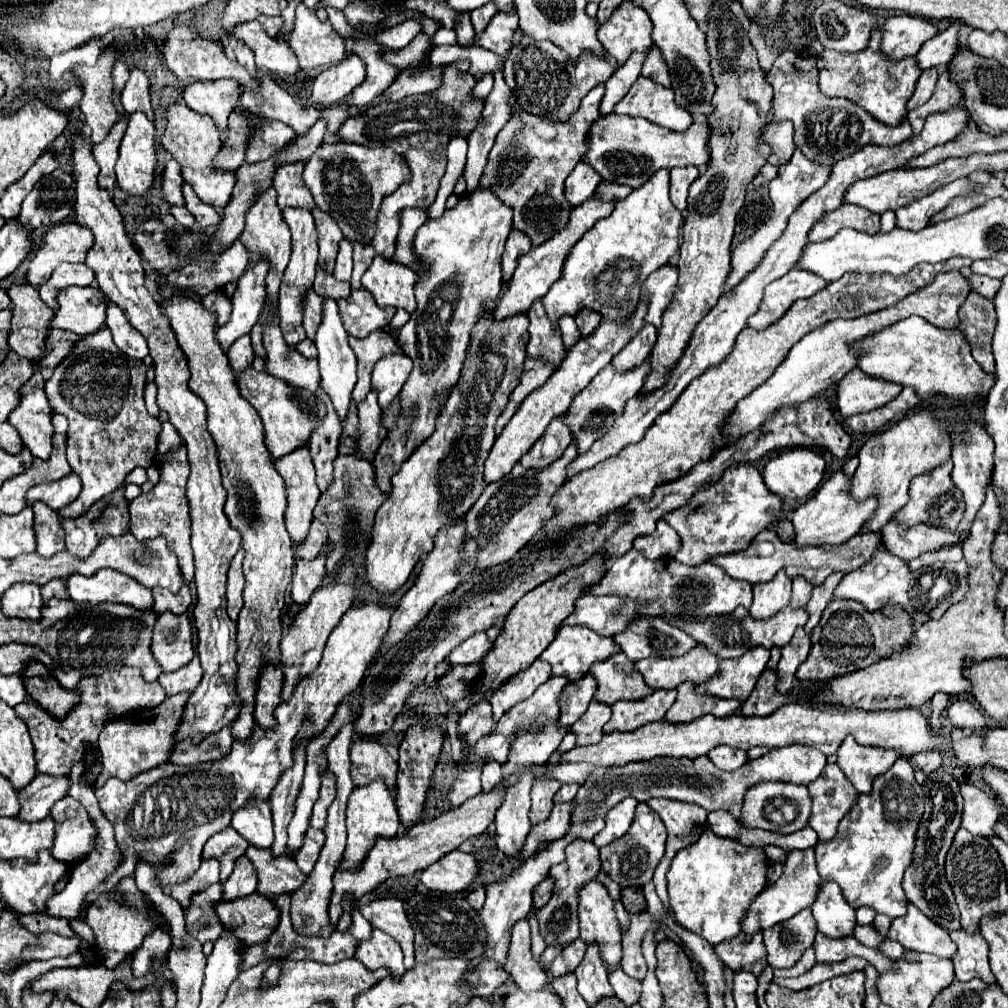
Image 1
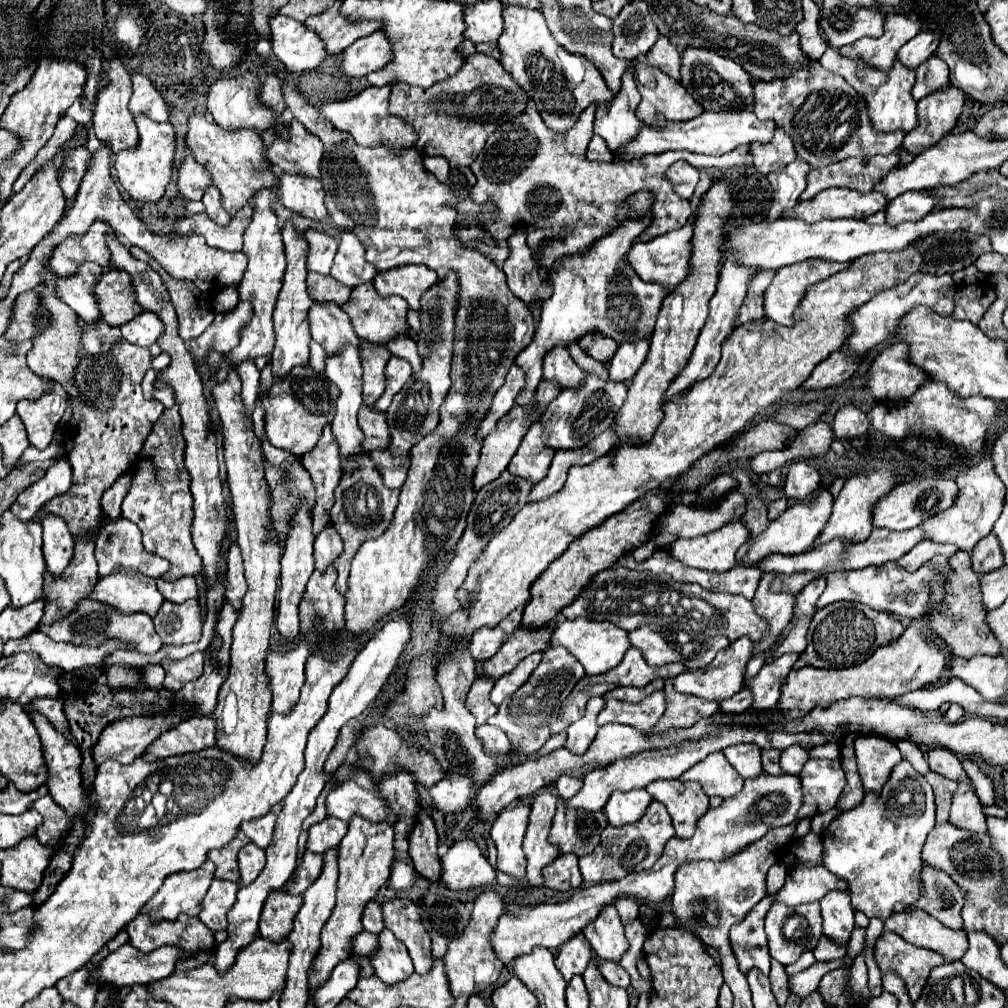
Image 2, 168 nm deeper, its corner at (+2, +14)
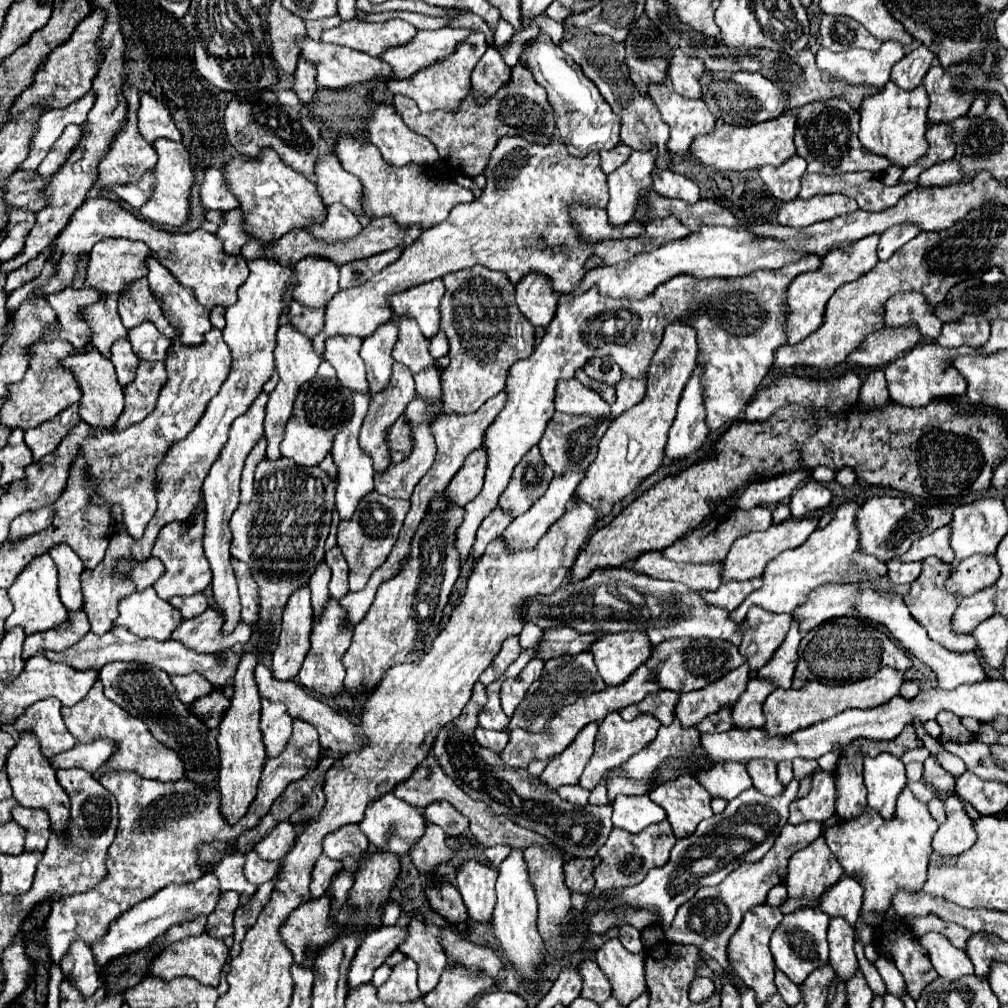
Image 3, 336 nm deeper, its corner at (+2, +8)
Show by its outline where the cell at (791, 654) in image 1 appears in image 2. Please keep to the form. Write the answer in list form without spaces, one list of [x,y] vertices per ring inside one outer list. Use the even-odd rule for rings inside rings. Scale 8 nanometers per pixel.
[[[784,654],[782,658],[762,666],[762,670],[756,676],[744,682],[744,688],[752,692],[752,698],[754,698],[752,708],[756,712],[772,712],[776,708],[776,702],[780,698],[780,686],[784,684],[796,658],[798,656],[794,654]]]

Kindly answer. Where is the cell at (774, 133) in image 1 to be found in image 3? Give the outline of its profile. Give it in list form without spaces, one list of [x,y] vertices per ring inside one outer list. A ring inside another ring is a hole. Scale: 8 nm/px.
[[[790,156],[780,166],[762,166],[758,168],[760,178],[770,188],[778,200],[794,200],[800,190],[800,178],[806,170],[806,162],[800,156]]]

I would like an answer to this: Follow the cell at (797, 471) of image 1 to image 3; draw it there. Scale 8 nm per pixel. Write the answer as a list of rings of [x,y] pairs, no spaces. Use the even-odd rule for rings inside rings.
[[[808,480],[806,484],[802,484],[800,488],[794,490],[792,498],[790,498],[790,510],[794,518],[802,518],[808,512],[814,512],[818,508],[826,508],[832,500],[832,492],[822,486],[816,480]]]

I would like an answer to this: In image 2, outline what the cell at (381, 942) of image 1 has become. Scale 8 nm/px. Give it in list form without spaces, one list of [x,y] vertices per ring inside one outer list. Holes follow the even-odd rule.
[[[384,930],[378,938],[380,938],[380,948],[370,956],[376,968],[376,976],[388,986],[398,984],[408,976],[412,976],[414,964],[404,944],[390,930]]]

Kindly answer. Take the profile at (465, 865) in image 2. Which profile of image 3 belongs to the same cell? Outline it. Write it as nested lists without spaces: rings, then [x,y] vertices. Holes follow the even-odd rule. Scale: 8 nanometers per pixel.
[[[476,860],[462,862],[456,870],[456,884],[472,920],[488,922],[496,904],[496,870]]]

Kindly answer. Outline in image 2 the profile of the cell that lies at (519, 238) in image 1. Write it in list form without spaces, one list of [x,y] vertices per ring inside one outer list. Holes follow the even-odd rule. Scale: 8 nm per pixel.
[[[516,232],[508,242],[510,242],[510,258],[502,266],[508,278],[508,288],[526,304],[534,302],[540,304],[540,300],[552,296],[548,276],[542,274],[540,264],[532,256],[524,232]]]

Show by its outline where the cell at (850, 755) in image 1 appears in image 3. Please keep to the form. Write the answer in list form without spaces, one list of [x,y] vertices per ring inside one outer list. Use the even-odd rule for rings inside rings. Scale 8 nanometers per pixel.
[[[878,754],[864,760],[864,784],[868,788],[868,806],[884,818],[892,818],[900,790],[906,786],[904,764],[892,754]]]

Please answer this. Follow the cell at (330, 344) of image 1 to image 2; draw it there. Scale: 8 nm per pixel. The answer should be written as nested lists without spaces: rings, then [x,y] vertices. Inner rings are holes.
[[[348,346],[348,348],[344,348],[344,352],[340,352],[336,356],[326,356],[326,376],[340,388],[340,398],[336,402],[336,416],[330,426],[332,426],[332,434],[336,436],[340,456],[342,456],[340,468],[344,474],[352,474],[360,468],[360,464],[358,464],[358,460],[354,460],[354,456],[366,454],[366,450],[362,448],[364,434],[358,426],[358,412],[362,408],[362,364],[360,364],[360,356],[358,356],[358,348]]]

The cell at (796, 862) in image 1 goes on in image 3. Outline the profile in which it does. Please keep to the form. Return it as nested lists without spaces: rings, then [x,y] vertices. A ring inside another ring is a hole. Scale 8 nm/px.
[[[850,876],[840,878],[816,900],[818,910],[826,912],[828,916],[842,916],[852,926],[858,920],[860,906],[862,906],[862,886]]]

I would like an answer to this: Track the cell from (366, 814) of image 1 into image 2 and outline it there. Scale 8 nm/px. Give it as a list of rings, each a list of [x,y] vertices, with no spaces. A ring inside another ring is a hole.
[[[354,816],[350,820],[348,834],[342,838],[338,846],[338,890],[336,890],[336,906],[332,910],[332,916],[322,928],[322,946],[312,962],[312,976],[310,976],[310,990],[318,988],[328,980],[332,974],[332,968],[346,960],[352,954],[352,948],[348,948],[348,940],[356,936],[356,932],[362,932],[362,912],[370,900],[376,898],[378,890],[384,886],[384,882],[390,876],[390,866],[394,860],[394,830],[388,824],[372,824],[360,816]]]

